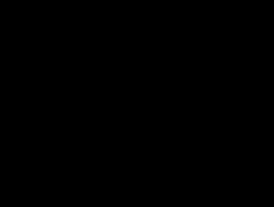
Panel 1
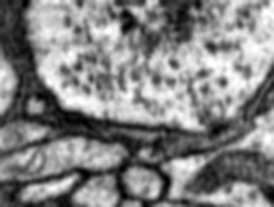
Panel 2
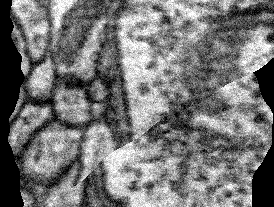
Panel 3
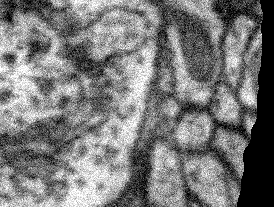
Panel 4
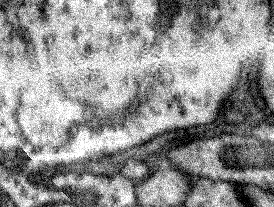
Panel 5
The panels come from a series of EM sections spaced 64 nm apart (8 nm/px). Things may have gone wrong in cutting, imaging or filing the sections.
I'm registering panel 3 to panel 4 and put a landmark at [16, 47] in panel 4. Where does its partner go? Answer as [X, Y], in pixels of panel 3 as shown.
[251, 46]

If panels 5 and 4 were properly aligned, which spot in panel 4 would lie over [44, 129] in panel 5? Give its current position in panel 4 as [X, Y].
[130, 30]

